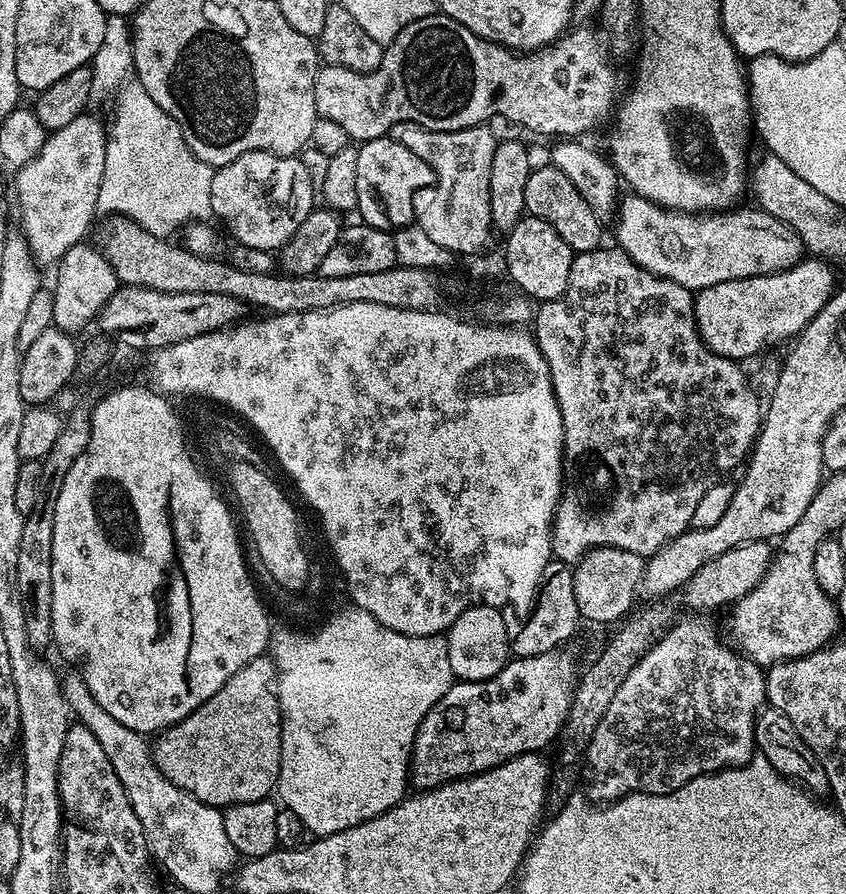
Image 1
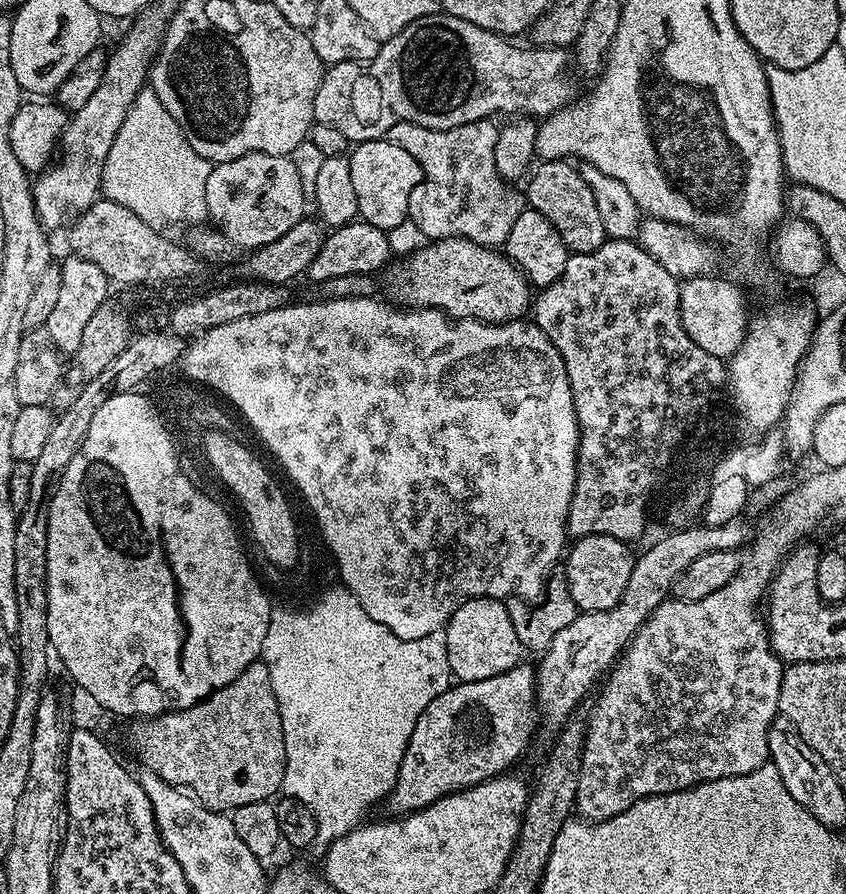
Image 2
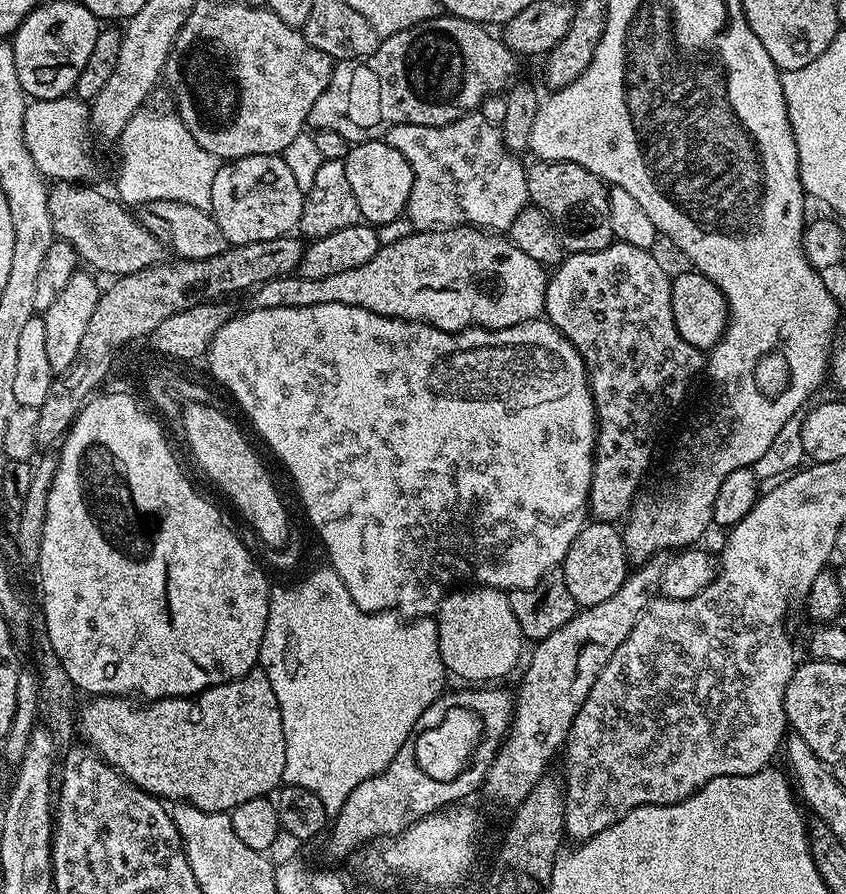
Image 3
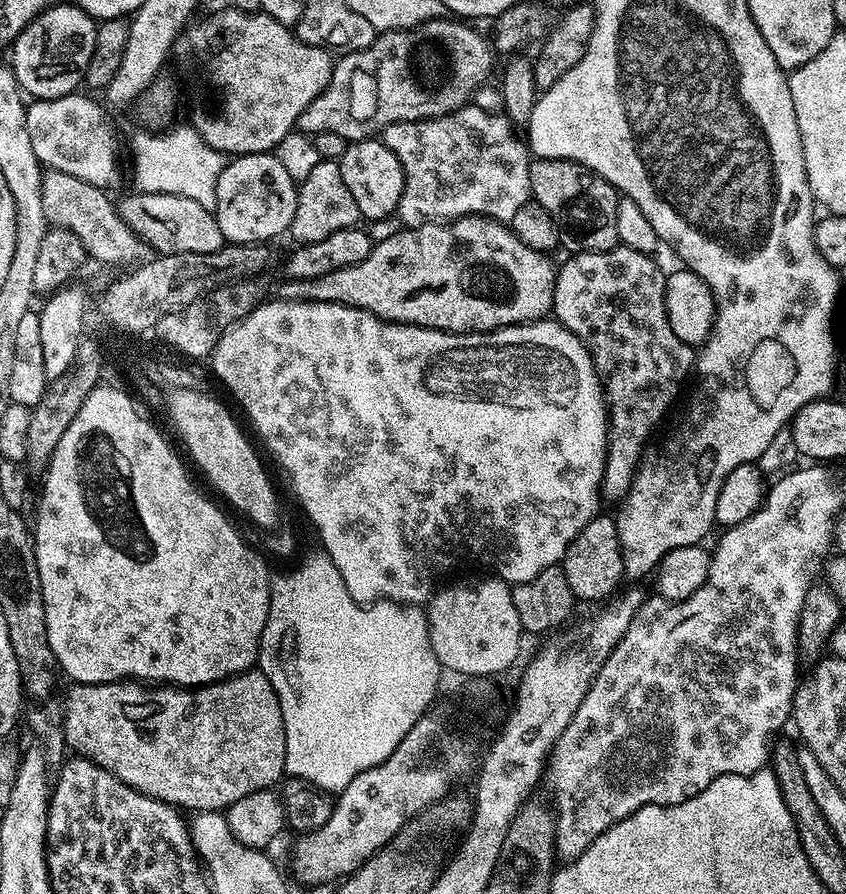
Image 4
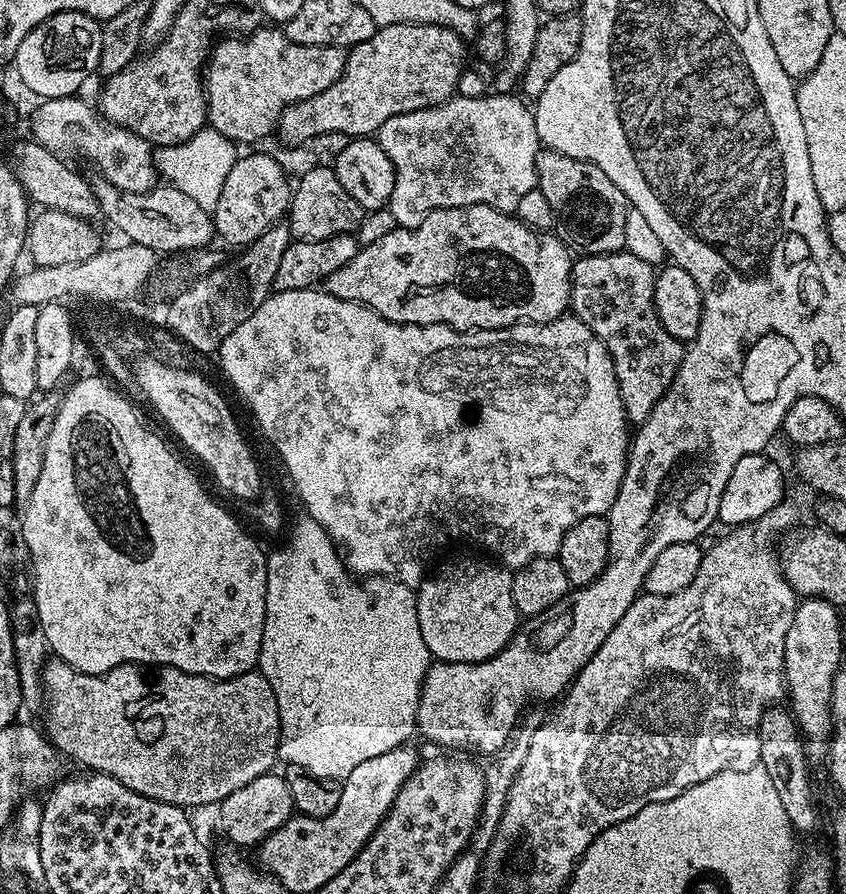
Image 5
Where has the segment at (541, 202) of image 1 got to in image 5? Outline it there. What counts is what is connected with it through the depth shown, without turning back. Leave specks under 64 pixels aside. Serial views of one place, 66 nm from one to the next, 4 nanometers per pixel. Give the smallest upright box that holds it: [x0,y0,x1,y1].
[536,147,630,256]

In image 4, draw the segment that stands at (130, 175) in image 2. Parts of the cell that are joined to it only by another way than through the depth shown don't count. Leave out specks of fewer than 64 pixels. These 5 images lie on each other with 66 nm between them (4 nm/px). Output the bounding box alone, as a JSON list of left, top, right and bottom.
[135,128,222,209]

